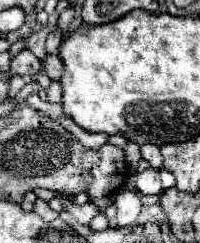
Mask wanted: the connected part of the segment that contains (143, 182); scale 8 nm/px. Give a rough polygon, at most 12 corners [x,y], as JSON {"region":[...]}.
{"region":[[135,171],[135,189],[143,195],[163,193],[159,171]]}

